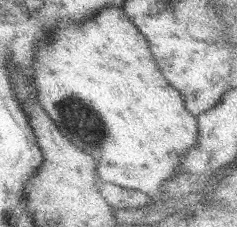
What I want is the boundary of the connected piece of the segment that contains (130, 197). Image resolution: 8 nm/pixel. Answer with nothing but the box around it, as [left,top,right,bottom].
[95,173,151,209]

